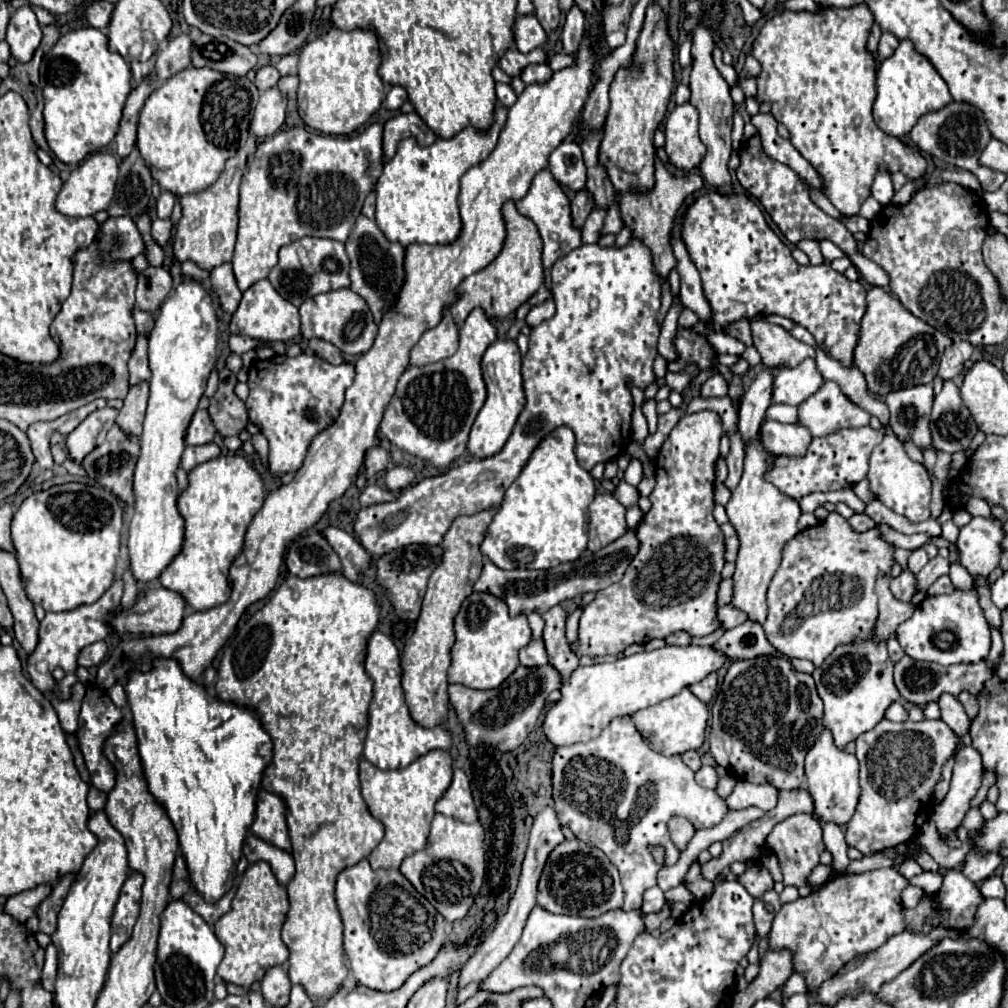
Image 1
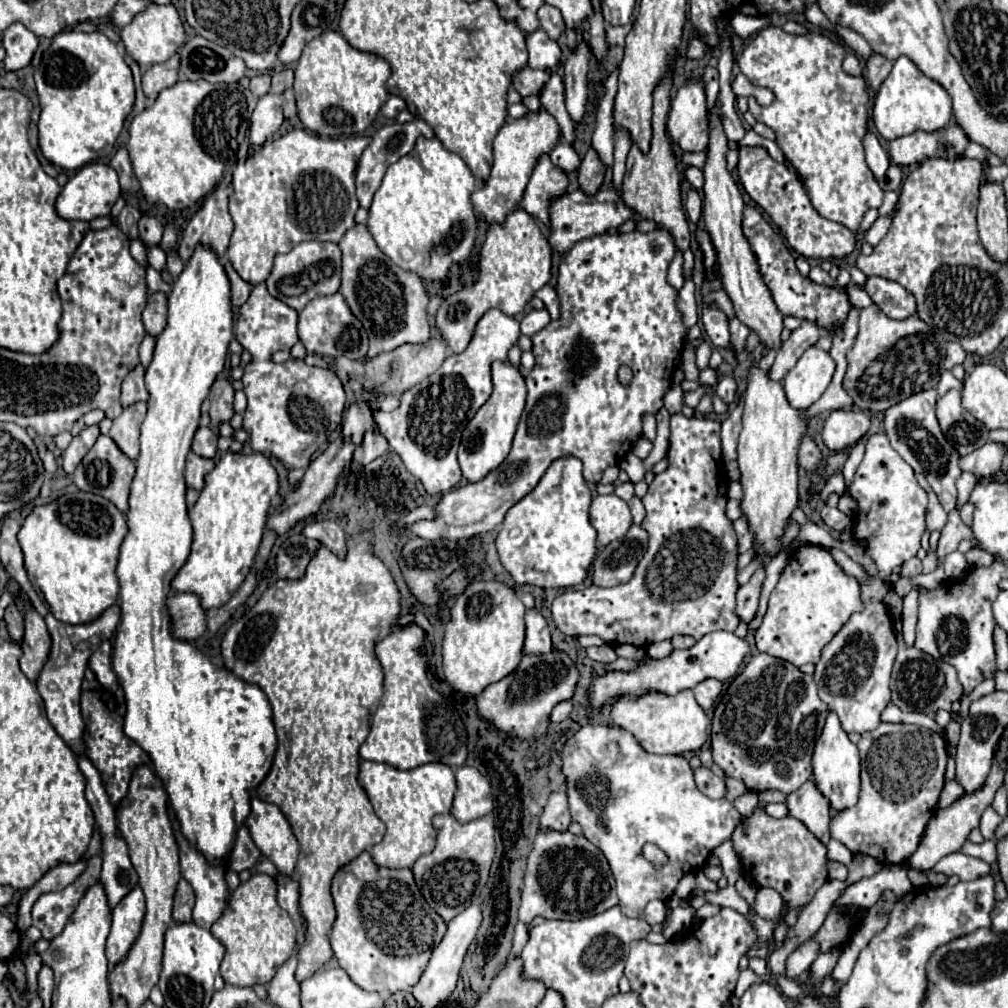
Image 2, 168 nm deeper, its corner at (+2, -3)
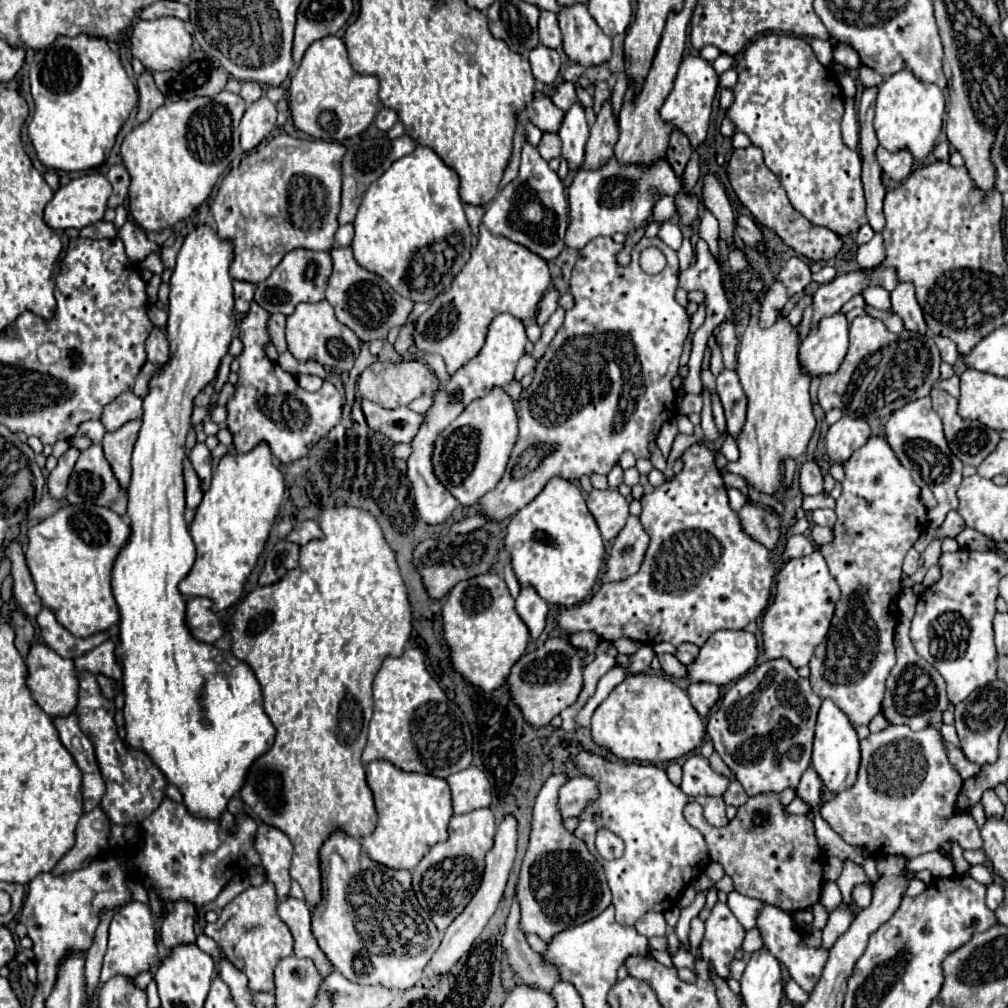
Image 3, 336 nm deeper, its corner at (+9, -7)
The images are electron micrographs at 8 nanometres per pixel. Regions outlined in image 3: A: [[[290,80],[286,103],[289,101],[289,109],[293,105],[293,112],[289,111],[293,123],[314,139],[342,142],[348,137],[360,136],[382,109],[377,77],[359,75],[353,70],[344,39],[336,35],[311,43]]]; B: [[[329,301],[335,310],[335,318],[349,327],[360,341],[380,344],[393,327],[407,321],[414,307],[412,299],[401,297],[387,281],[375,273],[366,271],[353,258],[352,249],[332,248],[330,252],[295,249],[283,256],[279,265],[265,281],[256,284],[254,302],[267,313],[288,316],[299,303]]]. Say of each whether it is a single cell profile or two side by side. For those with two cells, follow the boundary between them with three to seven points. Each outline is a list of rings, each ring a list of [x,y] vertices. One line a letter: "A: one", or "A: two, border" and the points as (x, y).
A: one
B: two, border (330, 252), (331, 271), (325, 289), (326, 299)

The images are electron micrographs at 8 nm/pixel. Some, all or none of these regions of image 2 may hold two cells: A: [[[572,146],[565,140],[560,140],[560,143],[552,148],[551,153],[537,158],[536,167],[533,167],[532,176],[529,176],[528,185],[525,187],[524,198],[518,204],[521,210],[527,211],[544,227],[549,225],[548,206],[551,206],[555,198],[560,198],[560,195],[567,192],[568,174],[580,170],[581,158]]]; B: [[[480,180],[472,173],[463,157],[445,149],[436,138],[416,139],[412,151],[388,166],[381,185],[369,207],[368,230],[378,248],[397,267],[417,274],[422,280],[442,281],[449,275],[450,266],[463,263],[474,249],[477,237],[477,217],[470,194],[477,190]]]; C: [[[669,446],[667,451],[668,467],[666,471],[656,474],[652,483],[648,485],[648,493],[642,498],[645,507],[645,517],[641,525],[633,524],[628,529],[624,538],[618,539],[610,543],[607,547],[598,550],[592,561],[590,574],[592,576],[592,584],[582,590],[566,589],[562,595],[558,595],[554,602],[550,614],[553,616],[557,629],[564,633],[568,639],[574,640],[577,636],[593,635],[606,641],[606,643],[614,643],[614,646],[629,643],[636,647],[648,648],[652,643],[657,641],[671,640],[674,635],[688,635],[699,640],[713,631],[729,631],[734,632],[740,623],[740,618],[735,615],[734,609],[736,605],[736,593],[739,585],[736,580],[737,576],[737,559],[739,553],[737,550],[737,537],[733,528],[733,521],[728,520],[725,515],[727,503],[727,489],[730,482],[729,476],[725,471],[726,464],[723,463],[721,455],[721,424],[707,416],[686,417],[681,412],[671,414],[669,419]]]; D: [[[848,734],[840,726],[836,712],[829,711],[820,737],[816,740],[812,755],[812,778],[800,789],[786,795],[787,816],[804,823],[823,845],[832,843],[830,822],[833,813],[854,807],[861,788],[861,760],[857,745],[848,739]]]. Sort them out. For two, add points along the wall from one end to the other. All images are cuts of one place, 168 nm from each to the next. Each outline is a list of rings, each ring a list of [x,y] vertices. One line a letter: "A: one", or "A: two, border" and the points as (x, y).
A: two, border (549, 154), (551, 162), (567, 175)
B: one
C: two, border (641, 525), (648, 536), (647, 546), (630, 578), (626, 582), (608, 587), (593, 585)
D: two, border (812, 777), (815, 786), (828, 801), (832, 813)

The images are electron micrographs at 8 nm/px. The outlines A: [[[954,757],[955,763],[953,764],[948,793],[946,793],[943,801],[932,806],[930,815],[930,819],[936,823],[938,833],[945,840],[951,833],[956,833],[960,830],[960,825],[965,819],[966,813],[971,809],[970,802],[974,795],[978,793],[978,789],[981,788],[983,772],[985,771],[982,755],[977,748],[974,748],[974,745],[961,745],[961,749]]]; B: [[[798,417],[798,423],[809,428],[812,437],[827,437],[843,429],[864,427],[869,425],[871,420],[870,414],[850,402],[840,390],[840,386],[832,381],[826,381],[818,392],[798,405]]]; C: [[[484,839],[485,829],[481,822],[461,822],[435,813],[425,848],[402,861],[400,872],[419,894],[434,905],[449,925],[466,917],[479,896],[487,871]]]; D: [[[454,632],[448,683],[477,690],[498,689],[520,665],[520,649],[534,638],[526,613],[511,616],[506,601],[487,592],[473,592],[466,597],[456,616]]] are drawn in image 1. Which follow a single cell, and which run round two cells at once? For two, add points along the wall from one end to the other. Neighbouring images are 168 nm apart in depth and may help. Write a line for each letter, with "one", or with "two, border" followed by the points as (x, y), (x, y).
A: one
B: one
C: one
D: one

